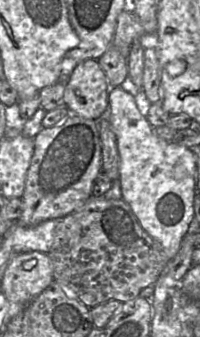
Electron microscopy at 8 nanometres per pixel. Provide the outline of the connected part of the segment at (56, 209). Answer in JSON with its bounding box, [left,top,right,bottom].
[20,114,102,226]

